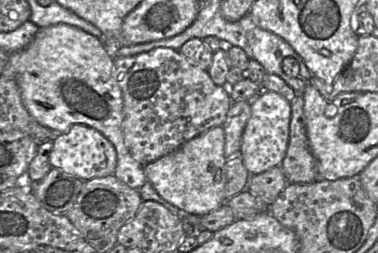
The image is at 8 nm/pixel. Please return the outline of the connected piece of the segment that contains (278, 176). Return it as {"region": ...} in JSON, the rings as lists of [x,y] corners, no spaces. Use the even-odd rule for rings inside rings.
{"region":[[[280,166],[270,168],[260,174],[251,175],[251,178],[248,176],[246,183],[248,191],[268,206],[272,205],[286,186],[287,180]]]}

